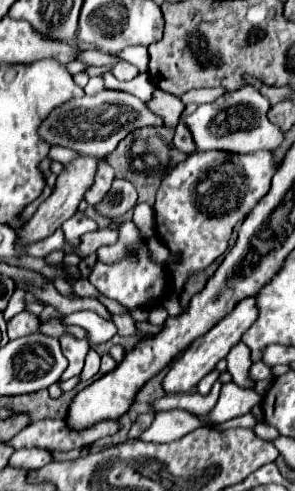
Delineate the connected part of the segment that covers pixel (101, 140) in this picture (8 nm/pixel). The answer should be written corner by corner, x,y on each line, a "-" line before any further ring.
104,89
96,95
70,99
62,107
56,107
38,127
38,135
42,135
42,139
46,139
46,143
50,145
68,147
80,155
92,155
102,159
104,155
110,155
130,131
136,131
140,127
162,125
164,121
158,115
154,115
138,97
124,91

